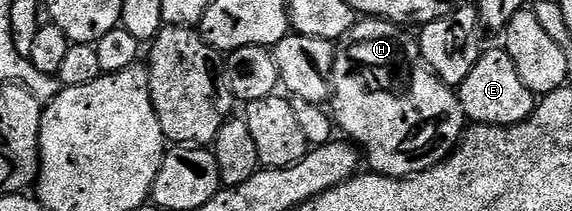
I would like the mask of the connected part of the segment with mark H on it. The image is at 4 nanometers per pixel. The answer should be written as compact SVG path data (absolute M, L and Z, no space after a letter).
M360 18L357 19L356 25L351 30L350 39L341 47L336 54L336 61L332 67L332 86L333 93L330 97L330 112L334 117L334 124L337 129L340 128L345 132L345 137L351 138L362 149L363 155L366 157L368 164L373 173L382 176L394 176L403 178L406 176L416 176L420 172L430 170L435 164L441 164L447 156L451 156L456 151L462 137L465 135L466 117L462 106L460 105L459 95L448 85L444 84L436 71L426 62L426 58L422 58L422 50L420 49L420 41L415 35L412 36L407 32L407 27L401 26L399 23L383 18Z

